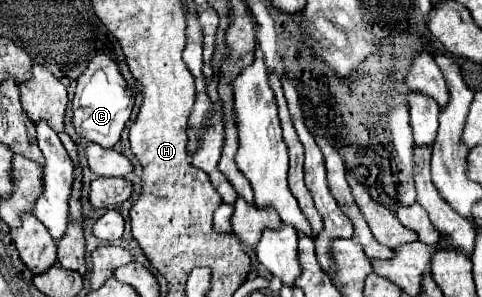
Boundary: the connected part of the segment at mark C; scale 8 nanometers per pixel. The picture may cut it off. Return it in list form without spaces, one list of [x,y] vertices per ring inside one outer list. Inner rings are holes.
[[[97,54],[89,62],[85,72],[77,78],[77,90],[73,98],[73,128],[81,138],[89,142],[95,142],[103,148],[113,148],[119,142],[121,132],[131,118],[133,104],[133,92],[123,80],[117,64],[109,56]]]

